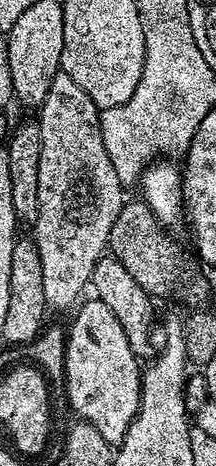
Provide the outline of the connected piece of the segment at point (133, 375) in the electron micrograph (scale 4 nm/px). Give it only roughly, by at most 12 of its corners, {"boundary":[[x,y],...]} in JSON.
{"boundary":[[96,296],[65,339],[68,409],[120,444],[143,366]]}

